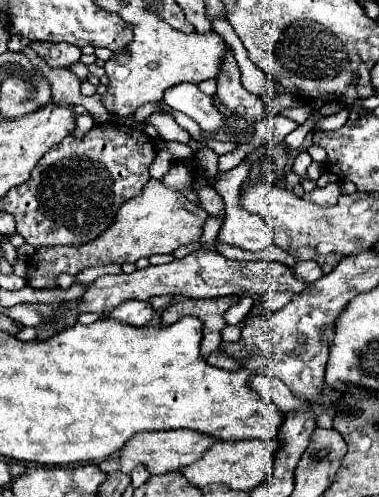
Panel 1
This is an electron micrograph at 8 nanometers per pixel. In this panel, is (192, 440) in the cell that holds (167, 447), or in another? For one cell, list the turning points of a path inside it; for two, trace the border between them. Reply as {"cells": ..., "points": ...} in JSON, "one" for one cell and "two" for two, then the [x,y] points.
{"cells":"one","points":[[178,443]]}

